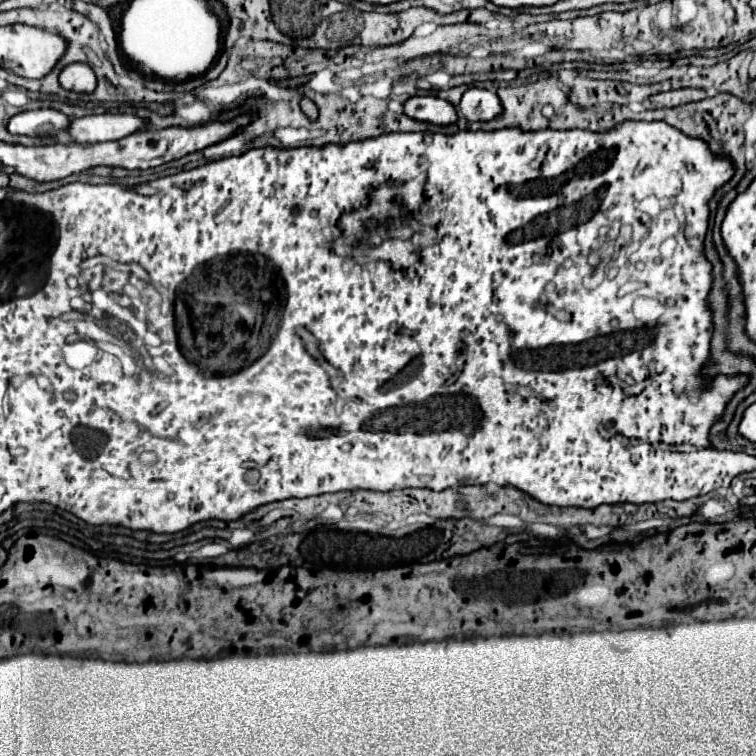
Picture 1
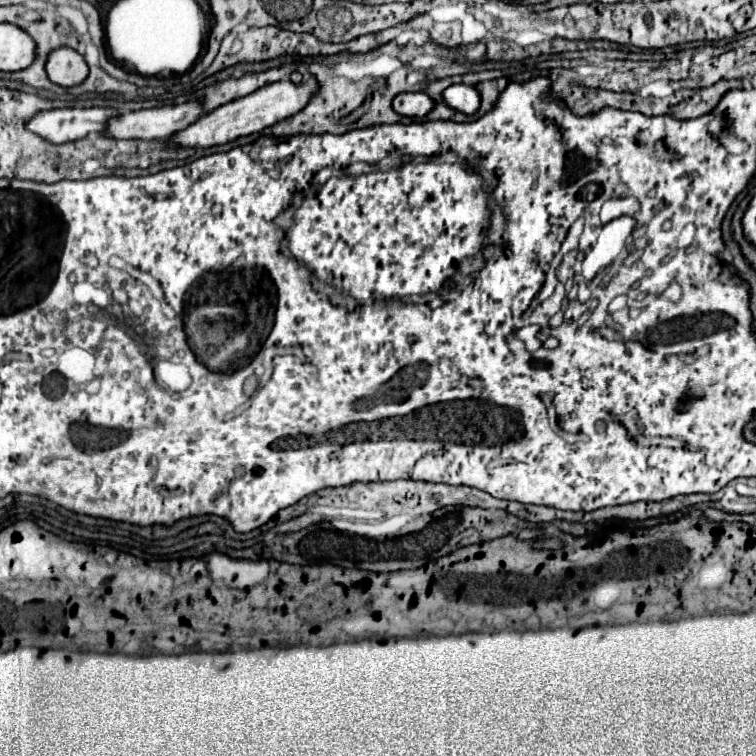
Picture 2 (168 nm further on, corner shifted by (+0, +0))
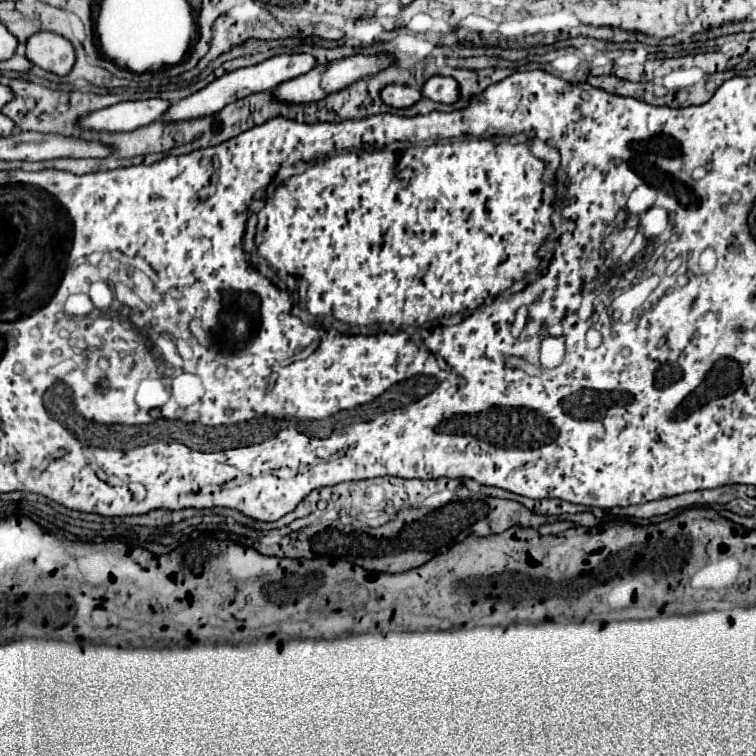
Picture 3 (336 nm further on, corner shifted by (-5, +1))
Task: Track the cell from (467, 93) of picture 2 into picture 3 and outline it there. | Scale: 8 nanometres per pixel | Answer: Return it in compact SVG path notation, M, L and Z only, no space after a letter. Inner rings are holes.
M433 75L423 83L421 95L439 103L455 103L459 99L459 87L453 77Z

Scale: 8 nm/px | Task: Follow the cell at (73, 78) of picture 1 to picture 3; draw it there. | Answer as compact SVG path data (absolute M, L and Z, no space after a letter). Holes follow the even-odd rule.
M39 31L27 39L27 59L41 69L47 69L57 75L67 75L75 63L73 45L51 31Z

